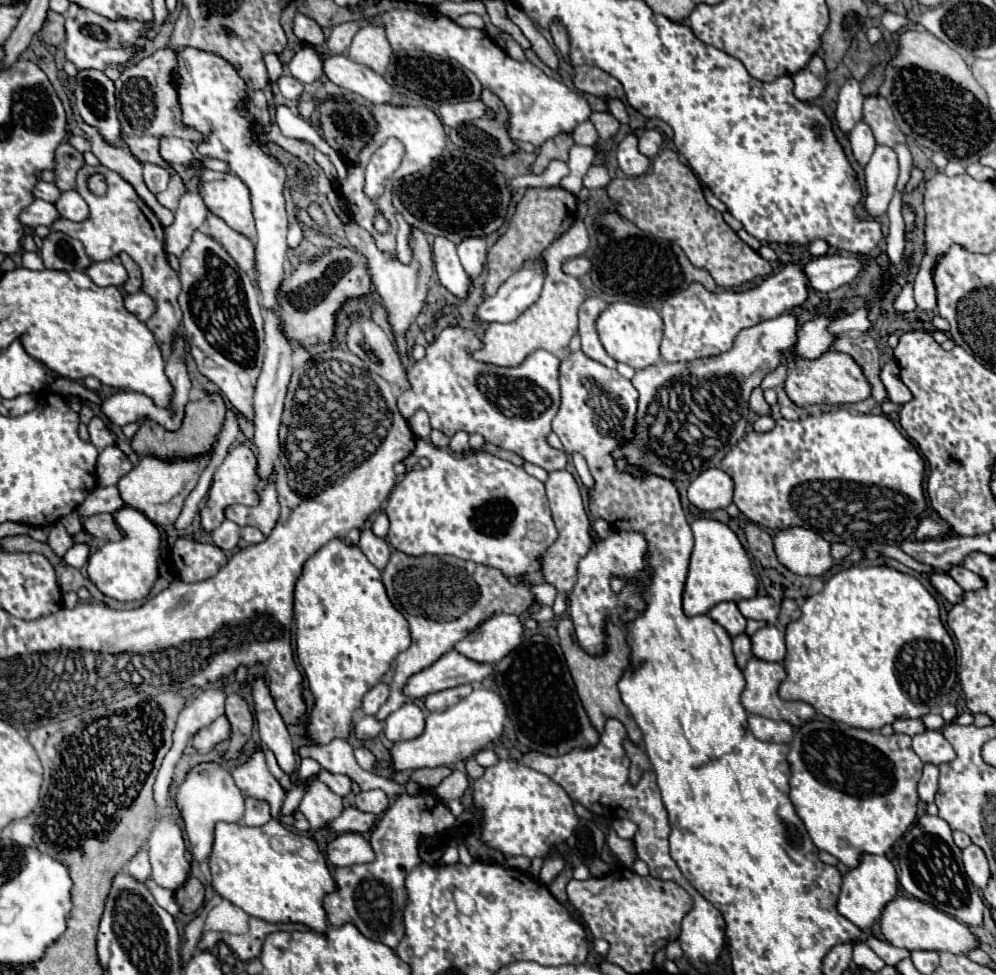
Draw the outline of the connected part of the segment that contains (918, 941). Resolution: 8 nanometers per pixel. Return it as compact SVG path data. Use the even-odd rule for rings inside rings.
M895 896L881 912L881 932L887 942L897 948L907 950L935 950L935 952L953 952L953 954L967 954L971 948L977 946L975 936L971 934L969 926L957 922L953 916L925 904L917 898Z

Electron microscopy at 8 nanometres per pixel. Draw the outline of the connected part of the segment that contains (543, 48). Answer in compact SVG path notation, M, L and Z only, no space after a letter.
M505 2L507 4L507 12L509 12L509 18L523 30L525 38L531 42L531 50L553 70L557 70L557 54L555 50L549 46L549 42L545 40L545 36L535 28L535 24L531 22L531 18L527 18L527 14L523 14L523 10L519 10L517 6L511 6L511 2Z

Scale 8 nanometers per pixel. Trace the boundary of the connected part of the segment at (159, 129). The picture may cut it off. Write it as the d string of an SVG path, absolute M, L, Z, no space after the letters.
M163 48L157 50L155 54L139 60L137 64L125 66L121 76L115 80L115 96L117 96L117 114L121 122L121 140L123 144L131 150L131 154L141 162L141 164L155 164L161 166L169 172L169 186L167 190L157 194L159 204L163 204L169 210L175 210L177 198L181 198L187 192L187 186L183 178L163 162L159 154L159 140L165 136L179 136L197 142L199 134L195 130L187 130L181 122L179 114L179 102L175 88L171 86L171 70L175 68L175 48Z

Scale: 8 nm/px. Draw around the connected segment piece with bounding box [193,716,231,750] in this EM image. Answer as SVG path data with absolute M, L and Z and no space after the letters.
M219 716L215 722L211 722L207 728L203 728L201 732L195 734L193 738L193 744L199 748L199 750L207 750L207 744L219 744L223 740L227 740L231 734L231 728L229 728L229 722L225 716Z

